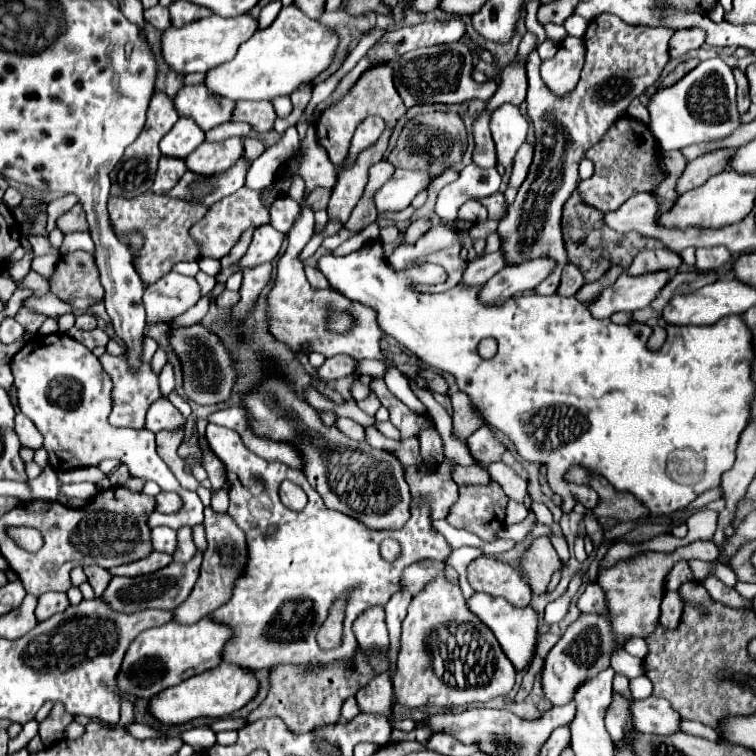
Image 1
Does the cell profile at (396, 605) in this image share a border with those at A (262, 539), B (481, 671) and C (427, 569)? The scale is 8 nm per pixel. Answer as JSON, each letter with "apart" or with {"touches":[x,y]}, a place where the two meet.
{"A":{"touches":[391,596]},"B":{"touches":[399,635]},"C":{"touches":[407,590]}}

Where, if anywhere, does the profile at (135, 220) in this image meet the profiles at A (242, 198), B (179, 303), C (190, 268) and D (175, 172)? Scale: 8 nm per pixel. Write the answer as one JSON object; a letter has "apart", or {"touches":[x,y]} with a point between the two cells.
{"A":{"touches":[193,236]},"B":{"touches":[160,278]},"C":{"touches":[184,261]},"D":{"touches":[158,193]}}

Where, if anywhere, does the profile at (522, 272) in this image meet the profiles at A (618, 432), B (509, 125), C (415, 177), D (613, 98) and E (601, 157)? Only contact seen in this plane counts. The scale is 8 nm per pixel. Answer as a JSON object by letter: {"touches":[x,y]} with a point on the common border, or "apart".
{"A":{"touches":[503,302]},"B":"apart","C":"apart","D":{"touches":[536,259]},"E":"apart"}

